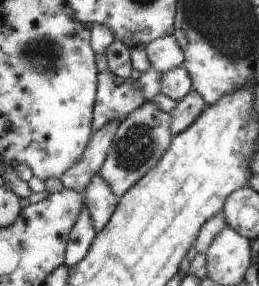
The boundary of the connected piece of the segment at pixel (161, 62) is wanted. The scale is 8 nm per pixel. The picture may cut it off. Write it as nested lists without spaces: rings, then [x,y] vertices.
[[[172,36],[157,39],[145,48],[151,67],[157,73],[165,73],[183,65],[183,51],[179,48],[177,41]]]

